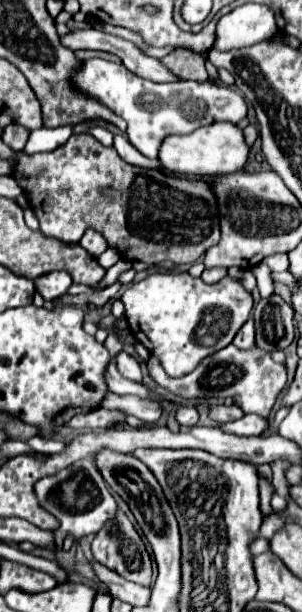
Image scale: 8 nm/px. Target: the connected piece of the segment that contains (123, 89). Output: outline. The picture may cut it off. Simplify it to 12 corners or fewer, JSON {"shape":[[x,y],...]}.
{"shape":[[91,58],[73,78],[157,158],[171,134],[247,116],[213,82],[157,84]]}

